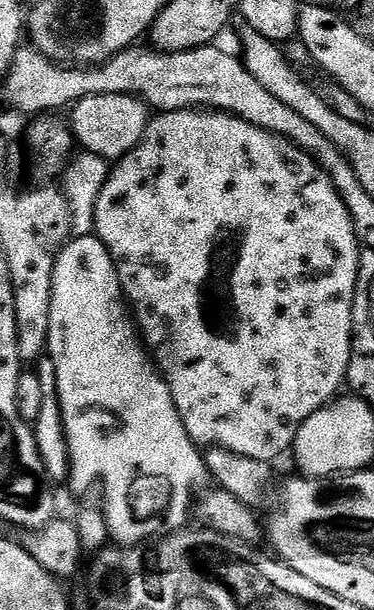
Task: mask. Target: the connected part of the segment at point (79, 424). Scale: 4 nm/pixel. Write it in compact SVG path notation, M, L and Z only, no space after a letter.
M96 236L89 238L71 237L56 260L56 268L52 276L52 312L48 320L48 360L56 368L56 384L58 385L56 397L62 408L62 419L66 428L66 443L70 453L68 487L70 486L71 492L86 494L97 482L102 485L103 500L101 499L101 501L104 503L110 537L122 548L138 548L143 545L141 542L146 542L149 538L158 540L163 535L175 534L177 530L183 529L189 523L186 521L192 518L192 511L196 506L194 490L199 489L198 491L201 491L207 485L207 483L205 484L205 482L208 482L206 460L203 451L195 446L194 441L188 436L188 432L180 420L180 412L176 412L172 392L157 365L152 361L151 355L140 337L137 325L132 321L132 314L123 295L122 285L118 279L112 256L106 245Z

